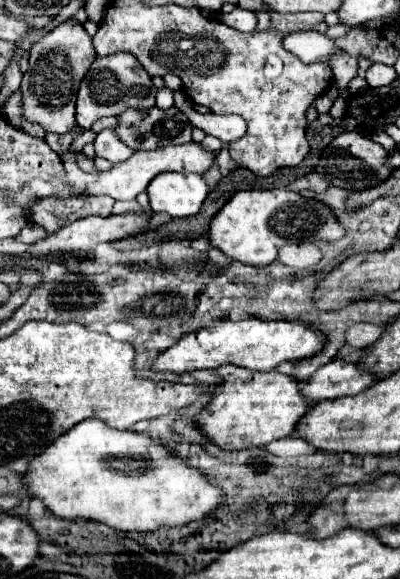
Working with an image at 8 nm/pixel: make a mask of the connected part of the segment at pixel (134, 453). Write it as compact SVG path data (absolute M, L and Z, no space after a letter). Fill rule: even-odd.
M98 418L76 424L72 430L68 430L68 434L62 434L56 442L52 442L44 454L38 454L26 470L24 482L30 494L38 496L54 516L66 520L98 520L124 532L154 532L160 526L184 526L194 520L202 520L216 508L224 506L226 498L222 488L212 484L204 472L174 456L166 444L154 440L146 432L114 430Z

